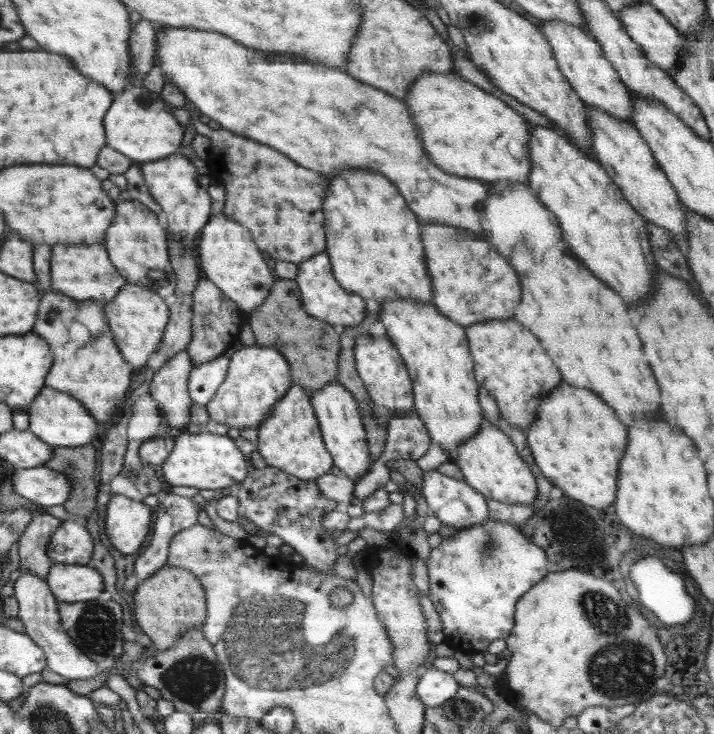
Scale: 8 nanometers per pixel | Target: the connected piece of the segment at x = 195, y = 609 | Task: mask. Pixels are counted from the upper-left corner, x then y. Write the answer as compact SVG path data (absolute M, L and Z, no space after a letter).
M162 566L153 576L145 578L133 595L136 622L142 632L149 636L155 650L162 651L176 645L179 638L191 628L200 630L206 622L206 588L190 571L174 566Z

